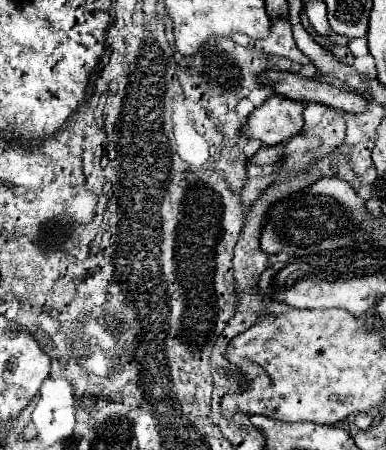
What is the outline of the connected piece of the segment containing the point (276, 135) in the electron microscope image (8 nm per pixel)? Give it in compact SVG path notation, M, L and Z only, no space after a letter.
M269 96L249 114L247 124L239 128L239 136L259 140L261 146L277 146L301 132L303 108L305 104L301 102L283 96Z

